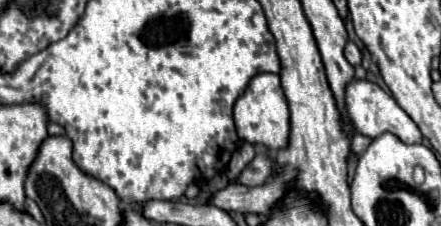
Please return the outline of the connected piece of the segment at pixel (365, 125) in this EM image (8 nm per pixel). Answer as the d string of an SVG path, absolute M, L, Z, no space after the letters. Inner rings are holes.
M351 81L347 85L347 93L345 93L345 105L347 105L347 113L349 119L353 121L353 127L357 133L363 133L367 137L379 137L381 133L389 131L397 137L401 137L401 141L405 143L421 143L423 135L419 131L419 127L415 125L415 121L399 107L399 103L395 101L393 95L385 93L379 85L371 83L371 81Z

